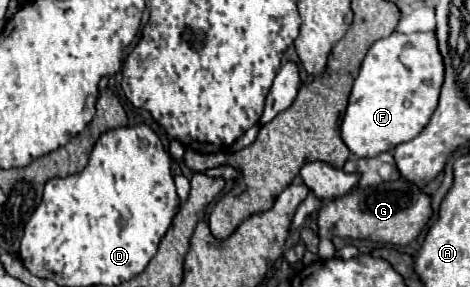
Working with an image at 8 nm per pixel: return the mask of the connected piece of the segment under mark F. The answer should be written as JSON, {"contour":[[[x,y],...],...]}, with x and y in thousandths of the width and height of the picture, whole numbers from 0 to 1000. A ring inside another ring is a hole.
{"contour":[[[838,111],[796,146],[753,279],[723,439],[740,523],[762,551],[796,551],[885,481],[932,362],[940,279],[945,223],[928,167],[923,111],[881,111],[868,125]]]}

